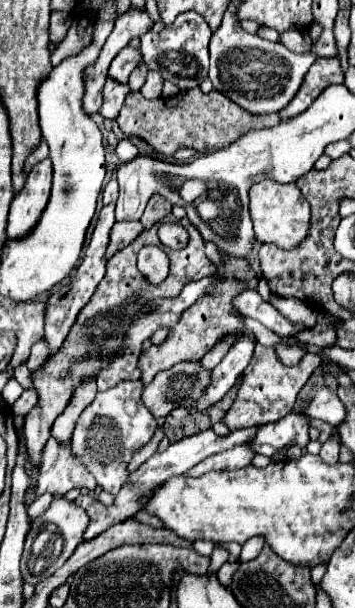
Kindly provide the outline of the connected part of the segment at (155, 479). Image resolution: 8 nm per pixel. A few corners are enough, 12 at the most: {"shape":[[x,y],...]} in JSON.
{"shape":[[213,429],[171,443],[129,475],[111,507],[77,499],[101,535],[145,507],[153,489],[199,461],[243,445],[257,429]]}

